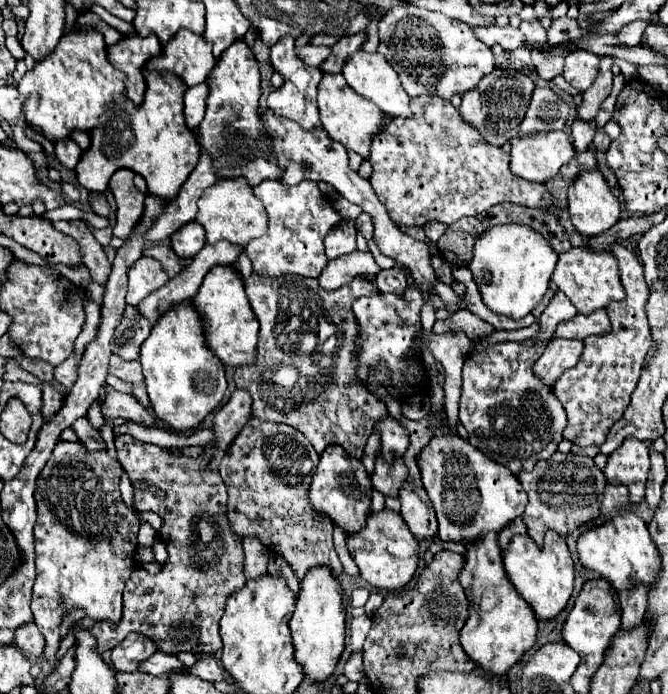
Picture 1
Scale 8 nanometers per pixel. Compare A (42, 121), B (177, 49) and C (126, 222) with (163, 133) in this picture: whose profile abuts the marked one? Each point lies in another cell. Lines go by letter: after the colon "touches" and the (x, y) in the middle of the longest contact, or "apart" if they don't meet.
A: touches (106, 110)
B: touches (168, 73)
C: touches (120, 168)

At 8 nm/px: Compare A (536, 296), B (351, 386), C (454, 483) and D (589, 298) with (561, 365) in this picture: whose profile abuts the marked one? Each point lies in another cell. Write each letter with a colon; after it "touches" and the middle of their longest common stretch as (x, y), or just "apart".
A: apart
B: apart
C: apart
D: apart

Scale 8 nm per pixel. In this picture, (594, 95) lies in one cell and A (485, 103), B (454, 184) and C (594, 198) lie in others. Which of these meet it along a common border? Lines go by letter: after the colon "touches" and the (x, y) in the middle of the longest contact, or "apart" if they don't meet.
A: apart
B: apart
C: apart

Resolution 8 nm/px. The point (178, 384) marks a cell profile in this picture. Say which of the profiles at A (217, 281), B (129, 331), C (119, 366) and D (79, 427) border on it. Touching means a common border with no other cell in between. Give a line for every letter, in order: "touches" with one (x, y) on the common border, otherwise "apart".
A: touches (204, 334)
B: touches (143, 342)
C: touches (141, 370)
D: apart

